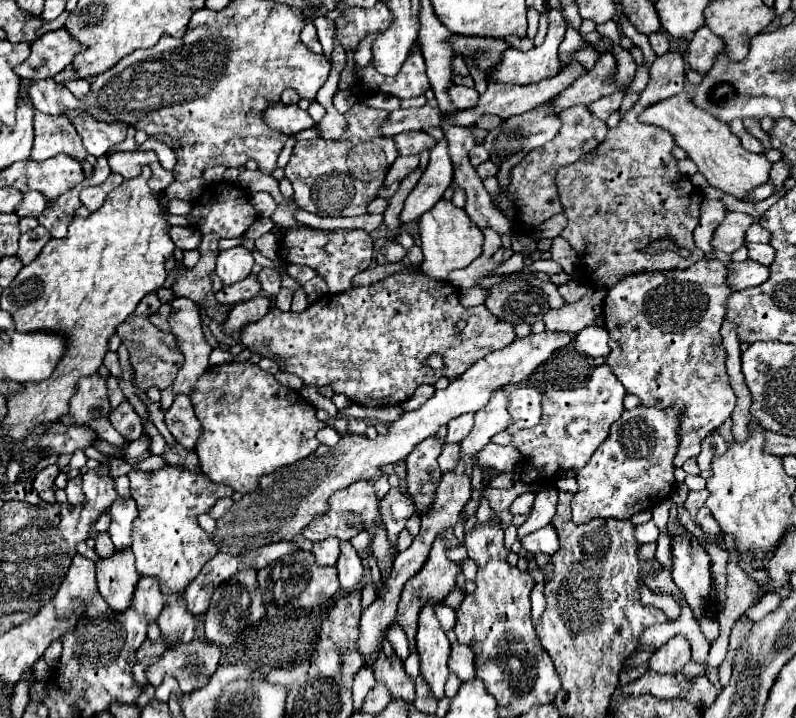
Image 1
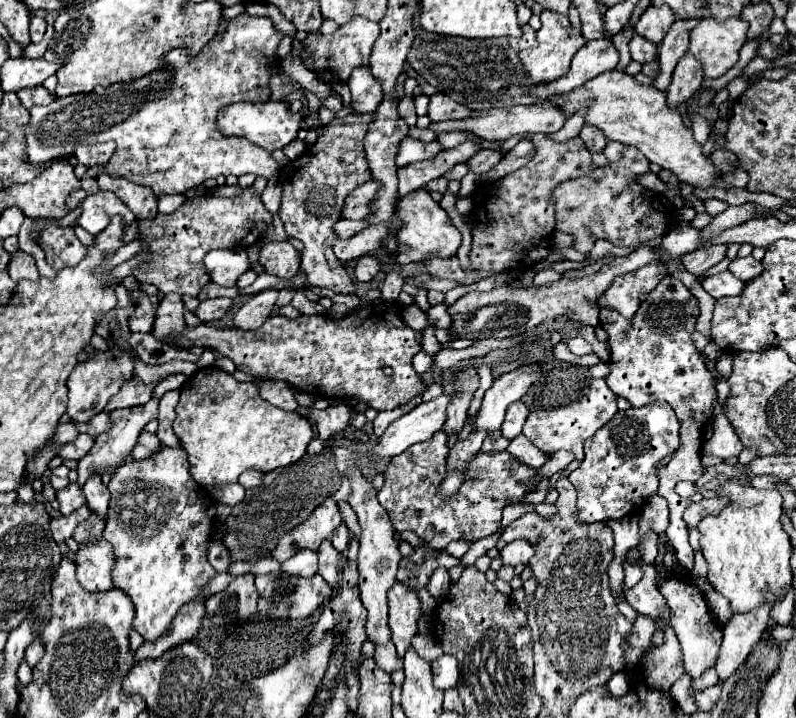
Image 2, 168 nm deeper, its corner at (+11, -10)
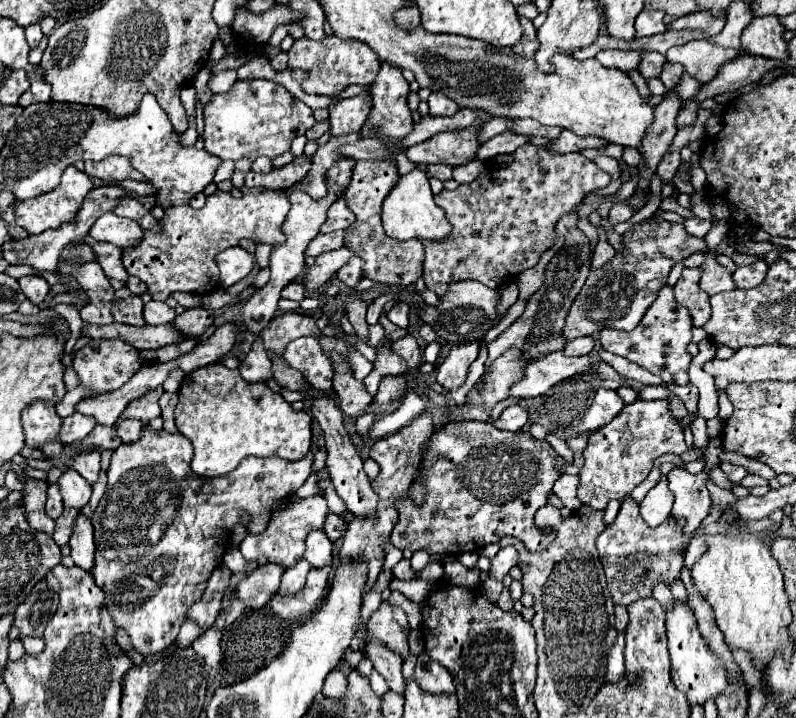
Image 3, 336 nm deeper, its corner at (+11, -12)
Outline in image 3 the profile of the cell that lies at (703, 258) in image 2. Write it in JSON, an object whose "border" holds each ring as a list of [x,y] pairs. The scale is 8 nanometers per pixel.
{"border":[[[701,266],[685,268],[679,282],[675,284],[675,300],[685,308],[689,308],[693,326],[703,326],[711,316],[709,296],[699,288],[699,278],[701,278]]]}

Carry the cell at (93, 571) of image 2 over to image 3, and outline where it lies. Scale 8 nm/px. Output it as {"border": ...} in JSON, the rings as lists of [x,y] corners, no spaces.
{"border":[[[79,516],[73,526],[73,534],[69,538],[71,546],[71,558],[75,566],[91,572],[93,560],[95,560],[95,538],[93,538],[93,526],[91,520],[85,516]]]}

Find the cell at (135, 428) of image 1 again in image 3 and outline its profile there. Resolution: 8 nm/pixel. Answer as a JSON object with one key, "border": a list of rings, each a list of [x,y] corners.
{"border":[[[71,414],[63,420],[63,426],[61,426],[61,434],[59,434],[59,440],[63,444],[73,444],[75,440],[83,440],[93,428],[95,428],[95,420],[91,416],[85,416],[85,414]]]}

